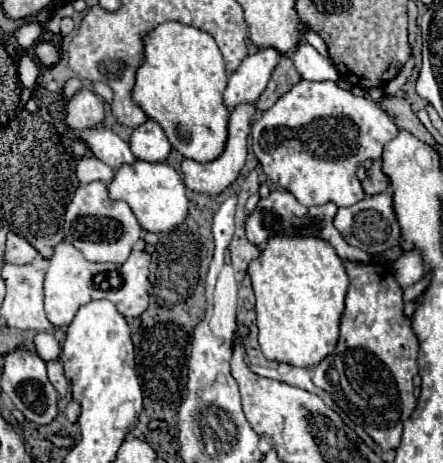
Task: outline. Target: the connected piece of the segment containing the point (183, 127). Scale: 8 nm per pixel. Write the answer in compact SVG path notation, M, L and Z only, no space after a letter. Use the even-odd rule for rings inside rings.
M165 22L157 26L149 36L145 36L145 62L137 70L133 100L145 110L151 120L161 124L173 148L185 158L197 162L213 162L223 154L227 142L227 120L231 116L231 110L223 104L225 86L227 74L223 56L217 48L217 42L207 32L179 22Z

